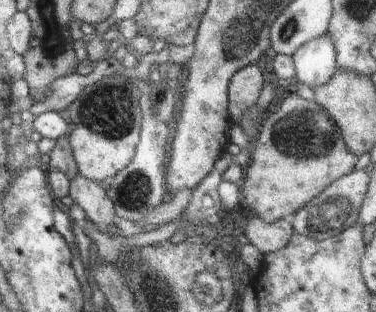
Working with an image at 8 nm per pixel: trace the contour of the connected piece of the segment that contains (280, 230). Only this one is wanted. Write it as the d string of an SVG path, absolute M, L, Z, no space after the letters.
M254 215L249 220L243 234L264 255L283 249L291 240L294 232L290 219L285 218L269 224Z

